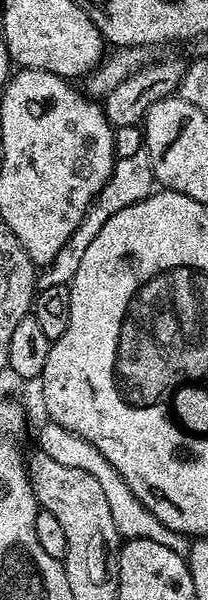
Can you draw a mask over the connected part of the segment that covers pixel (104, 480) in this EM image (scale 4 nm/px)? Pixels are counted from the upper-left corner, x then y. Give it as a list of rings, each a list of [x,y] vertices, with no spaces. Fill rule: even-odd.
[[[50,422],[44,424],[44,428],[39,432],[38,447],[45,454],[49,454],[49,458],[53,458],[53,462],[59,462],[61,466],[73,466],[73,470],[85,470],[85,474],[91,475],[92,478],[97,478],[97,483],[105,494],[105,502],[109,502],[109,511],[113,514],[113,522],[117,526],[120,537],[127,540],[157,542],[161,546],[169,546],[169,550],[173,550],[173,554],[184,558],[190,557],[192,541],[188,537],[182,536],[179,532],[169,530],[169,526],[162,524],[135,497],[133,490],[129,490],[129,486],[121,478],[121,474],[117,474],[117,470],[93,445],[85,442],[85,438],[65,430],[60,424],[52,424]]]

